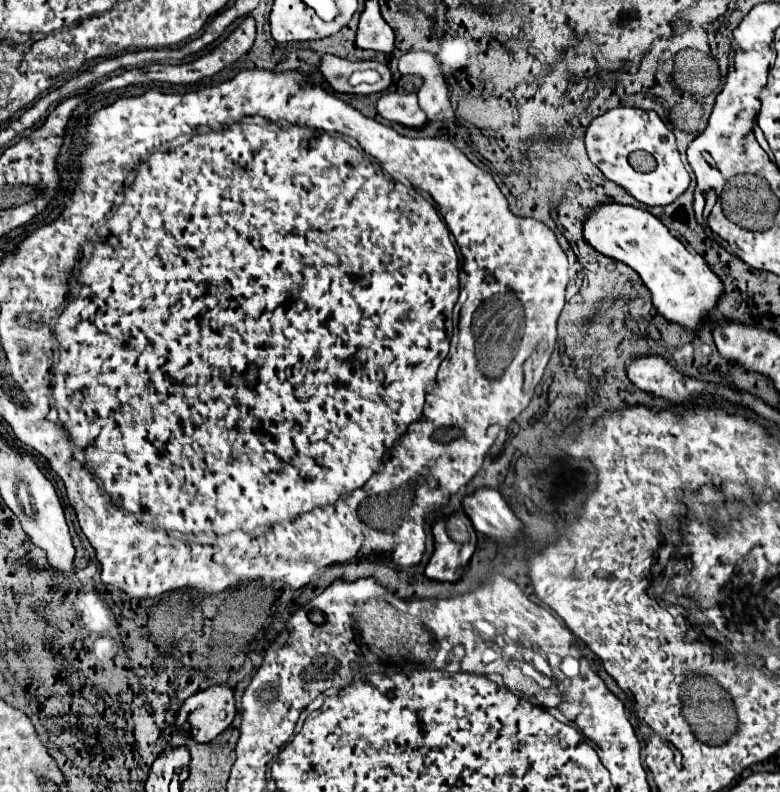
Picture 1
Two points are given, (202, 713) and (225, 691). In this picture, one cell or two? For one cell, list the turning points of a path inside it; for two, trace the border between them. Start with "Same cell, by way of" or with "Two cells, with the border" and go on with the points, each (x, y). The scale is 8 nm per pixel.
Same cell, by way of (217, 707)

